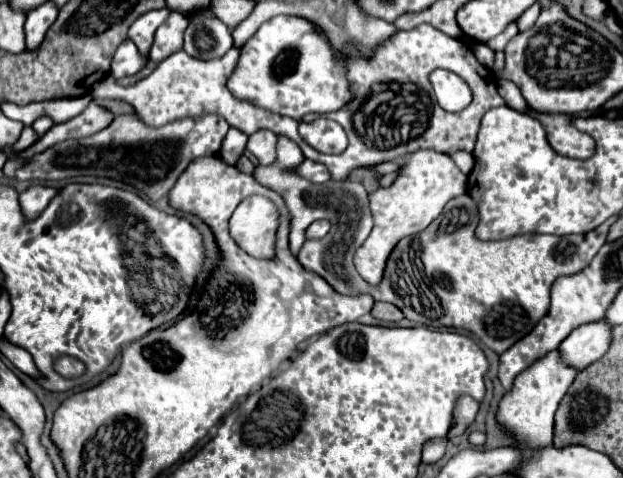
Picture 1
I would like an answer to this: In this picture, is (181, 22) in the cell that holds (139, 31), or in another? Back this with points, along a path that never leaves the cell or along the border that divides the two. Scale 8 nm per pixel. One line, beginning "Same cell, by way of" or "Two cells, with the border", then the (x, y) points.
Two cells, with the border (149, 58), (151, 47), (154, 43), (154, 34), (162, 24), (166, 23), (172, 12)

